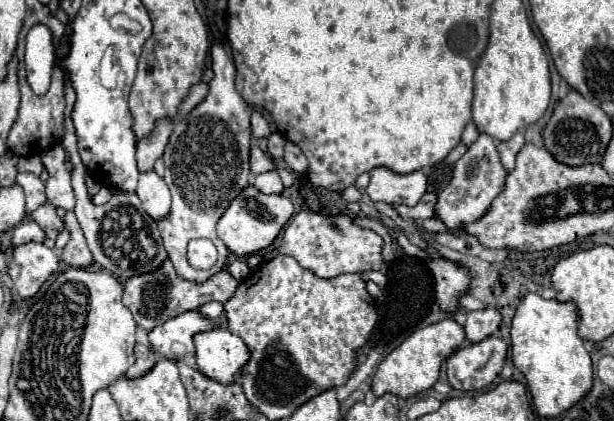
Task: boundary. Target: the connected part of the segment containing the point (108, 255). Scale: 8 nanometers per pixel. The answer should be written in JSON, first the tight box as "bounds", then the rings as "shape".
{"bounds":[60,70,166,280],"shape":[[[64,70],[64,98],[66,98],[66,120],[64,120],[64,128],[66,134],[60,142],[60,146],[64,148],[64,152],[68,154],[68,160],[72,162],[72,186],[74,186],[74,194],[76,194],[76,206],[74,206],[74,214],[78,218],[78,224],[84,232],[84,238],[88,242],[88,248],[94,256],[94,262],[98,262],[104,270],[114,272],[116,276],[120,276],[122,280],[142,274],[142,272],[152,272],[154,268],[158,268],[158,264],[162,264],[162,260],[166,260],[166,250],[162,246],[162,238],[156,226],[156,220],[152,216],[146,214],[146,210],[142,208],[140,200],[136,194],[128,194],[126,190],[118,188],[114,192],[114,196],[110,198],[110,202],[96,206],[92,204],[88,192],[86,192],[86,166],[80,158],[78,152],[78,138],[76,138],[76,130],[72,124],[72,108],[76,102],[76,92],[70,84],[70,76]]]}

